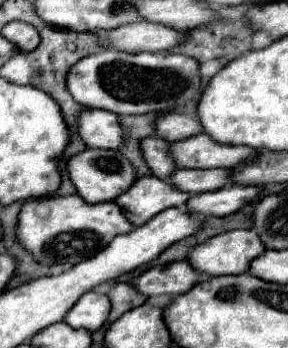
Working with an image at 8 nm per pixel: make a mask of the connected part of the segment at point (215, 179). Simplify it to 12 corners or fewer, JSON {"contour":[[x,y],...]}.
{"contour":[[177,170],[173,186],[203,194],[233,184],[231,170]]}

